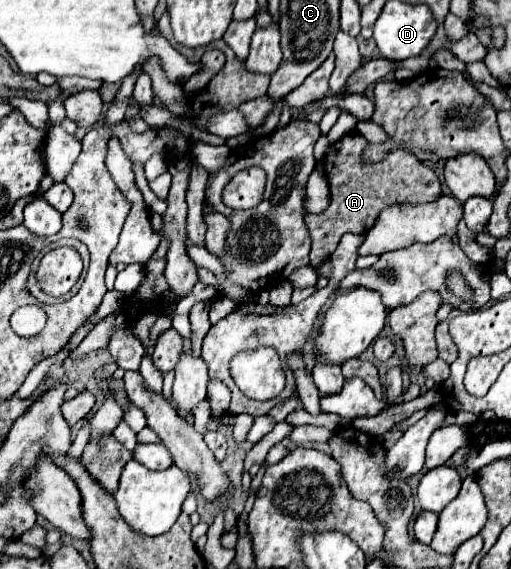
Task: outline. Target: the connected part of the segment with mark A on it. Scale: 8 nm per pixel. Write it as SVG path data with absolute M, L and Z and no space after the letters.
M354 132L346 134L340 142L330 146L330 150L324 156L324 170L330 184L330 206L322 214L306 214L304 222L312 238L310 248L310 266L318 268L322 262L330 258L330 254L336 250L336 244L340 242L340 236L346 232L354 234L366 234L378 214L394 204L422 204L432 202L436 198L436 184L438 176L432 168L422 164L412 152L398 148L388 154L386 160L366 166L360 162L362 148L366 146L366 140Z

